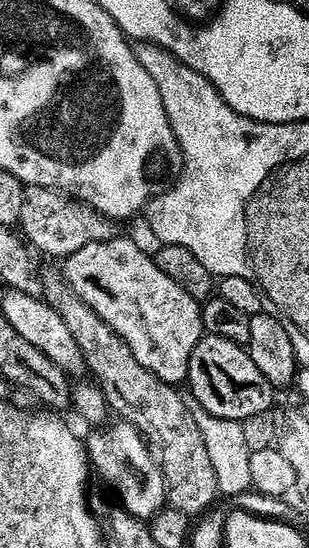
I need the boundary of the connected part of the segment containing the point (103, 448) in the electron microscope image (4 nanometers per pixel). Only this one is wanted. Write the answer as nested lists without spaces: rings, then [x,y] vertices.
[[[115,423],[89,431],[92,433],[86,436],[88,463],[91,471],[95,475],[97,472],[108,483],[109,490],[120,499],[117,500],[119,507],[134,518],[151,521],[166,504],[166,489],[160,468],[154,462],[148,442],[140,431],[132,424]]]

